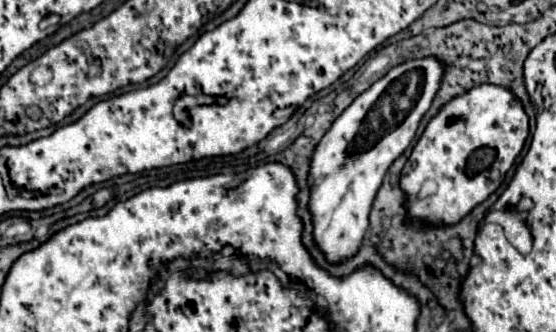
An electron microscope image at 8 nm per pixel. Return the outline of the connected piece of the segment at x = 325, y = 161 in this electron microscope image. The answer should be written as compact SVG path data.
M433 56L403 62L359 94L351 106L333 122L317 144L311 160L311 200L313 234L329 262L353 256L363 244L369 210L377 188L389 166L405 152L417 134L419 122L431 108L441 88L445 64Z

